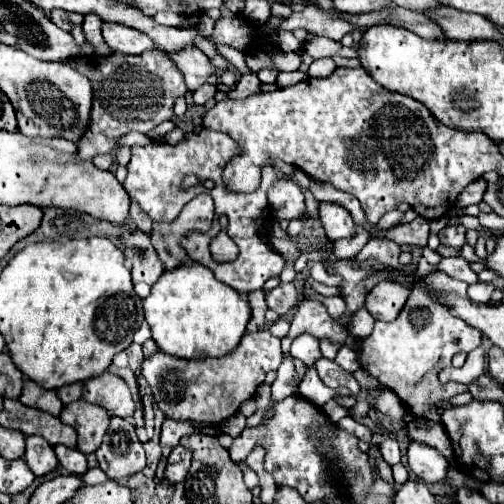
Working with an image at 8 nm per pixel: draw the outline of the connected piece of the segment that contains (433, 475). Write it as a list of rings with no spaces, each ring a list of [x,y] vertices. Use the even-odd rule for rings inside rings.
[[[410,443],[408,447],[408,467],[420,477],[424,483],[440,483],[448,475],[446,457],[434,449],[420,443]]]

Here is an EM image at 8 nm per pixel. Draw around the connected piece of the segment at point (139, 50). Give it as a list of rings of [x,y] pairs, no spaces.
[[[102,25],[102,37],[110,45],[112,51],[120,51],[126,55],[142,55],[144,51],[156,49],[154,41],[148,35],[142,35],[142,31],[134,31],[124,25]]]

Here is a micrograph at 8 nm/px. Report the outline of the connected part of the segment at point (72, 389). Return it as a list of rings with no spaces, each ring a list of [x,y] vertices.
[[[78,381],[78,383],[72,383],[72,385],[64,385],[58,389],[58,395],[62,399],[64,405],[76,401],[82,397],[82,389],[84,389],[84,381]]]

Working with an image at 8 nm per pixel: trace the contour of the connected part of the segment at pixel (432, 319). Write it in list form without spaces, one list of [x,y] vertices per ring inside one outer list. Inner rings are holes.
[[[442,271],[428,273],[424,285],[414,285],[412,295],[406,301],[400,315],[390,321],[376,321],[372,335],[358,339],[358,361],[364,371],[368,371],[374,379],[380,381],[382,387],[394,391],[406,411],[416,419],[424,417],[426,411],[444,403],[458,395],[466,393],[468,385],[450,381],[445,385],[438,381],[438,373],[444,367],[452,365],[452,358],[460,351],[470,351],[472,347],[480,345],[482,333],[470,327],[466,321],[456,319],[450,307],[440,303],[440,295],[458,295],[466,297],[466,283],[460,283],[452,277],[446,277]],[[426,377],[426,379],[424,379]],[[420,385],[420,387],[418,387]],[[440,402],[440,403],[439,403]]]

